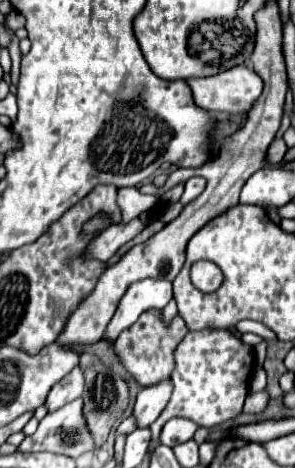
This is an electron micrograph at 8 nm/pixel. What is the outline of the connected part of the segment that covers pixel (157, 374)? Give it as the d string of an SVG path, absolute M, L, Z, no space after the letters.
M149 309L139 315L139 319L125 329L115 341L115 355L127 369L127 373L141 385L151 387L161 381L171 379L171 371L175 369L175 349L181 339L187 335L187 325L181 315L175 315L171 323L165 323L161 309Z

